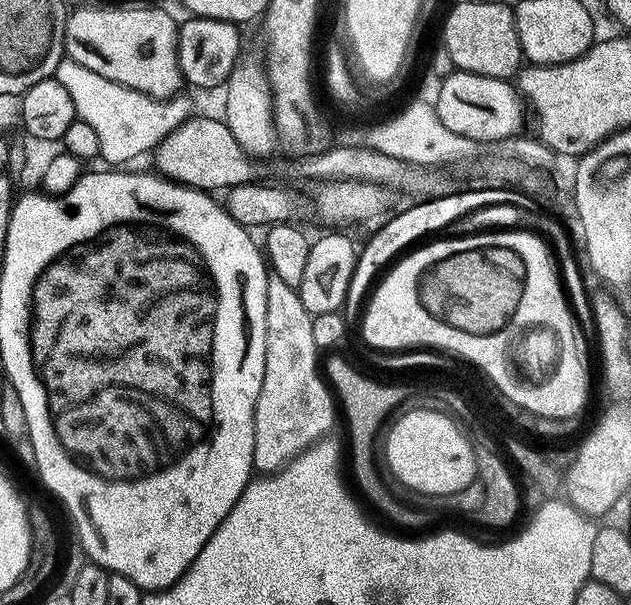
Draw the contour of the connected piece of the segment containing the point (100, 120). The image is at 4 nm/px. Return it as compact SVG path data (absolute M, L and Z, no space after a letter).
M71 59L60 62L54 74L54 80L62 83L62 87L66 87L76 108L77 118L88 123L90 127L94 127L100 144L100 157L108 160L112 164L109 166L112 167L123 166L120 165L123 161L132 161L135 157L142 156L144 152L147 154L155 150L156 144L170 130L181 125L190 116L187 103L180 101L181 99L165 101L148 99L143 102L144 117L136 117L135 111L132 110L132 100L134 100L132 90L98 75L98 71L90 71L90 67Z

